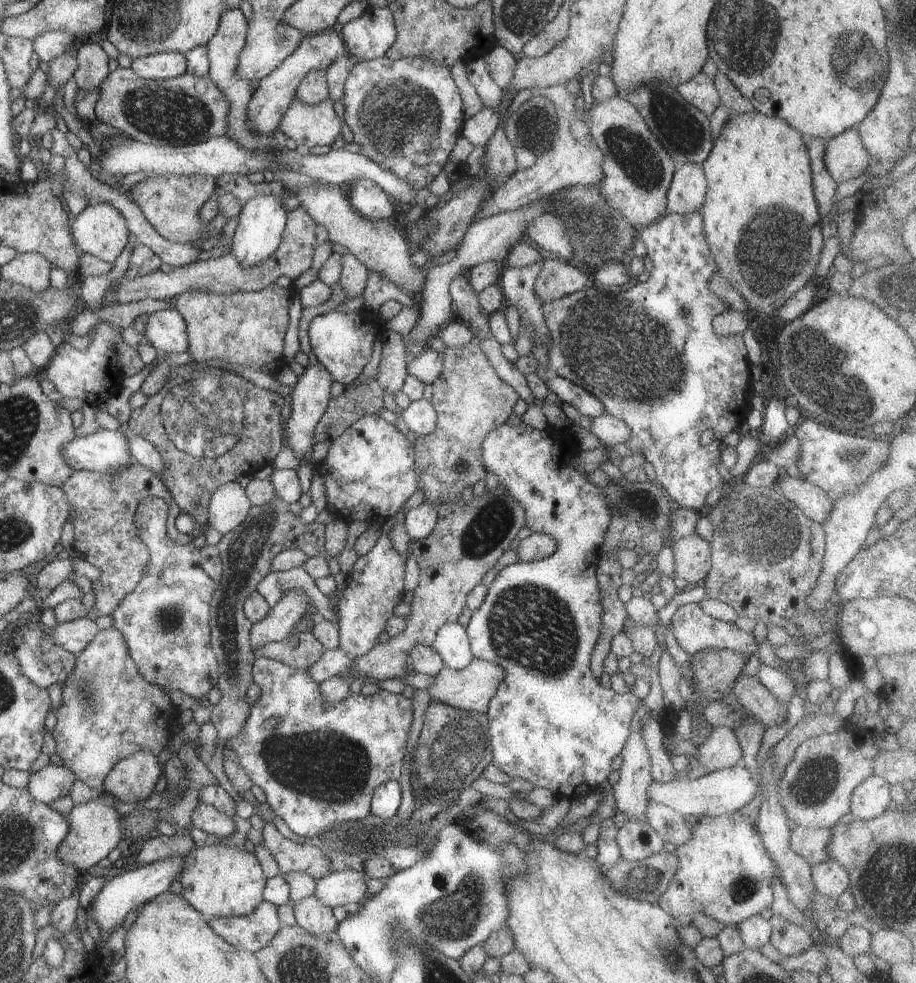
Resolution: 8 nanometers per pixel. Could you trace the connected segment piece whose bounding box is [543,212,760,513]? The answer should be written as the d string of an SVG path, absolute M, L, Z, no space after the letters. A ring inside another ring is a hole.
M700 212L678 214L678 213L666 213L662 218L654 221L645 228L639 229L638 240L644 242L647 248L647 256L652 262L653 269L650 270L650 276L646 282L638 282L636 279L631 279L626 283L625 288L622 286L604 286L595 280L596 270L592 268L580 268L576 262L576 258L569 260L572 266L578 267L578 269L588 277L586 286L582 291L576 291L575 293L566 295L561 299L555 301L549 301L543 303L543 313L545 316L545 323L549 333L551 334L551 348L548 352L549 365L547 371L549 375L556 374L559 377L571 380L573 383L580 385L582 388L589 390L602 404L605 406L606 412L612 415L618 420L624 421L629 426L631 432L628 439L628 446L633 453L642 451L645 456L645 460L653 464L656 472L656 478L654 482L658 486L665 490L665 493L672 500L672 503L680 507L702 512L706 508L706 496L710 490L723 491L728 488L728 484L720 476L716 464L721 459L720 455L724 450L722 444L722 438L730 432L739 430L743 422L747 420L749 413L752 411L755 405L760 402L753 399L749 394L748 389L752 388L752 379L750 377L750 360L748 351L741 334L730 334L730 336L720 336L714 332L712 323L715 316L720 315L726 309L730 308L722 299L720 299L715 293L710 291L708 283L712 278L712 274L717 272L716 261L713 258L712 252L710 252L707 238L703 227L703 218ZM682 310L688 310L688 316L686 318L680 318L680 312ZM712 429L715 434L713 443L710 443L707 447L701 444L699 441L700 435L703 430Z

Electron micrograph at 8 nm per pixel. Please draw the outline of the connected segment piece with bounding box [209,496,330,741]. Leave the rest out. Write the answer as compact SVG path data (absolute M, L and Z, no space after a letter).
M275 496L275 500L272 501L271 503L268 503L268 504L264 504L262 506L259 506L259 507L252 507L250 510L249 510L249 513L248 513L248 516L246 517L246 520L244 520L244 522L241 522L240 523L240 526L238 526L238 528L235 528L234 530L231 530L228 534L225 534L225 535L222 535L222 538L220 540L220 542L218 542L217 544L217 547L218 547L218 550L219 550L219 553L220 553L220 556L221 556L221 561L222 561L222 564L223 564L223 575L221 576L220 578L220 581L218 581L216 583L216 587L215 587L215 591L214 591L214 594L212 595L212 598L211 598L211 601L210 601L210 624L211 624L211 639L210 639L210 646L214 649L214 652L215 652L215 655L216 655L216 658L217 658L217 661L218 661L218 664L219 664L219 675L218 675L218 682L216 683L216 686L220 689L220 692L221 692L221 698L220 698L220 701L213 706L212 708L212 712L211 712L211 723L214 725L214 728L216 728L217 730L217 737L221 740L221 741L224 741L226 739L235 739L236 737L239 736L239 734L243 731L243 728L244 728L244 725L245 725L245 720L248 718L248 715L249 715L249 712L251 711L251 706L252 704L250 704L248 701L247 701L247 692L248 692L248 689L250 688L250 686L252 686L252 667L253 667L253 664L254 664L254 661L256 660L255 658L255 654L253 653L253 648L251 647L251 644L249 643L249 634L250 634L250 631L251 631L251 626L253 625L253 622L250 622L250 619L244 614L244 611L243 611L243 606L244 606L244 603L245 603L245 600L249 598L250 594L253 593L253 590L256 589L256 585L267 575L270 573L270 566L271 566L271 563L272 563L272 560L273 558L280 552L284 551L284 550L287 550L287 549L291 549L291 548L299 548L300 550L302 550L302 552L305 552L306 554L308 554L309 557L324 557L326 560L330 560L330 558L326 558L326 556L324 556L325 554L325 551L326 551L326 547L325 547L325 524L323 524L322 522L312 522L312 523L308 523L308 524L305 524L305 523L302 523L298 516L294 515L293 513L289 512L287 510L287 507L288 507L288 504L285 503L282 499L280 499L278 496Z

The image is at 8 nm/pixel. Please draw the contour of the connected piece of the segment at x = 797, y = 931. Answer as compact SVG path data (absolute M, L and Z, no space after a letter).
M780 915L771 920L771 938L769 942L784 957L796 956L805 953L813 946L811 934L803 927Z

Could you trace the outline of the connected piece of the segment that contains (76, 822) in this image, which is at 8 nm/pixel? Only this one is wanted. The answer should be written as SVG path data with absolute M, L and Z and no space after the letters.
M100 798L100 800L74 805L68 817L71 827L70 834L58 848L58 856L65 865L75 868L78 872L88 870L106 858L116 846L120 846L123 835L122 819L112 808L112 804L114 804L112 798Z

